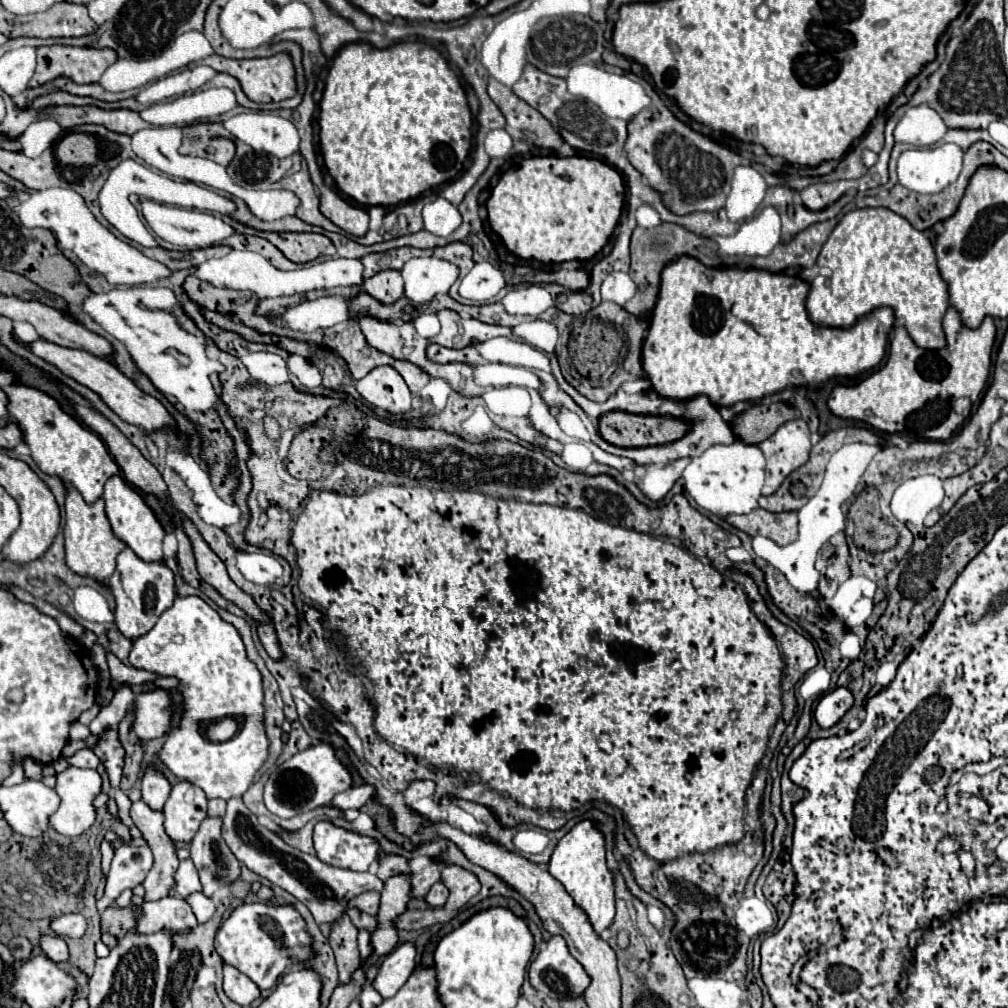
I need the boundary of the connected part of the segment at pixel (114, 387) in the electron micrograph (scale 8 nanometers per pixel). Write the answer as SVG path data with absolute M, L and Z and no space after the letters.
M42 338L30 342L28 348L32 350L32 354L42 358L44 362L58 368L62 374L74 378L82 386L96 392L128 424L136 424L146 432L154 432L154 430L160 430L160 428L172 424L172 416L166 412L166 408L154 396L144 394L132 380L128 380L116 366L112 366L112 362L108 362L104 358L98 358L98 356L86 352L86 350L64 348L64 346L58 346L54 342L48 342L48 340L42 340Z

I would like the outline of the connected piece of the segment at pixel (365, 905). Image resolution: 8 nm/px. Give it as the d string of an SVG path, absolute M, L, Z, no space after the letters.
M372 890L372 892L362 892L362 894L354 896L348 902L348 908L358 908L360 912L366 912L366 914L376 914L378 904L380 904L380 894Z

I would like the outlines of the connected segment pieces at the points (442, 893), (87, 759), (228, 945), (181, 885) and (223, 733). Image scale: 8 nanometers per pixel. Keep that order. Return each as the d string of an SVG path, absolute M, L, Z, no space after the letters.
M436 882L436 884L432 886L432 892L428 892L428 896L426 896L426 902L428 902L430 906L438 908L438 906L444 906L446 898L448 898L448 888L444 888L444 884Z
M78 750L72 758L68 758L70 766L78 766L78 768L96 768L100 764L98 756L92 750Z
M240 904L216 934L216 952L220 958L246 974L260 990L272 988L288 966L304 962L310 956L310 944L312 938L306 932L302 916L288 904Z
M180 860L180 866L174 874L174 882L176 882L176 892L186 898L192 892L200 892L202 884L198 878L198 872L194 868L194 864L190 860Z
M220 720L220 724L212 724L208 728L208 738L210 740L228 740L228 736L234 736L238 730L236 720Z

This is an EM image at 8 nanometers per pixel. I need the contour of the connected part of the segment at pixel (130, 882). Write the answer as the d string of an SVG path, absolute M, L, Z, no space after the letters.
M122 846L114 852L104 896L96 902L98 910L108 908L124 888L134 888L144 882L152 868L152 852L146 846Z

